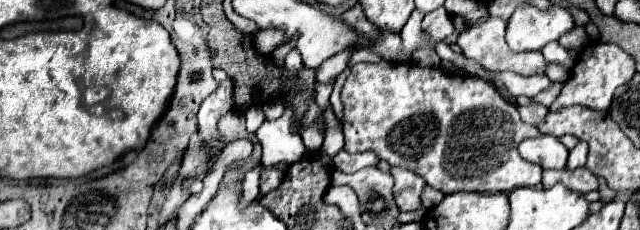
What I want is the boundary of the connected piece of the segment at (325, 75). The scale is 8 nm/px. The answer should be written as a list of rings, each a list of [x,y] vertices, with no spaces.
[[[341,51],[339,55],[327,59],[319,69],[317,69],[317,81],[319,83],[333,83],[347,67],[349,63],[349,51]]]

